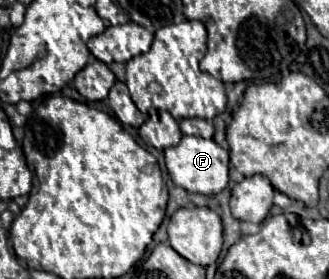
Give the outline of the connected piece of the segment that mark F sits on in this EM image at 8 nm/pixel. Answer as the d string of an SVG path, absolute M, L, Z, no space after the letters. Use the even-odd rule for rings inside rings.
M183 135L179 145L165 149L165 163L173 183L187 189L189 193L217 195L229 183L229 153L223 147L219 147L213 139L207 141L203 137Z

